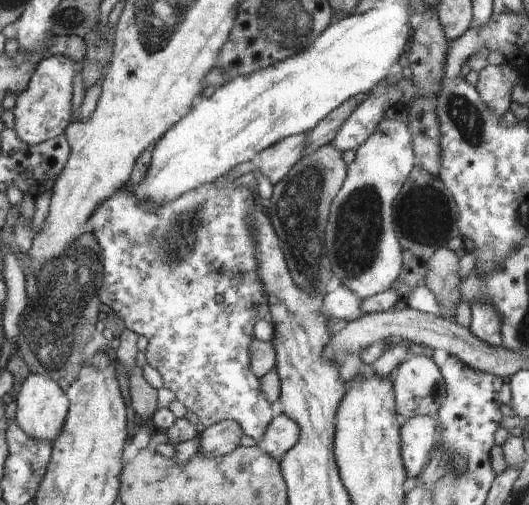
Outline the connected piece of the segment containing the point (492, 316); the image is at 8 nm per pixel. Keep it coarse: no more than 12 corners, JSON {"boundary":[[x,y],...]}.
{"boundary":[[489,303],[470,306],[473,336],[499,350],[500,318]]}

